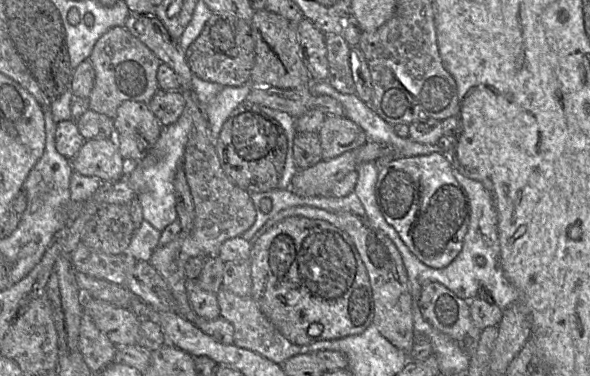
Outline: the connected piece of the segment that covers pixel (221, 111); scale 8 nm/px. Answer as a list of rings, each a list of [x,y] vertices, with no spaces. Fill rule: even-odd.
[[[246,83],[239,87],[223,87],[207,105],[209,128],[214,141],[219,136],[224,123],[235,108],[249,98],[253,86],[254,84],[252,83]]]

